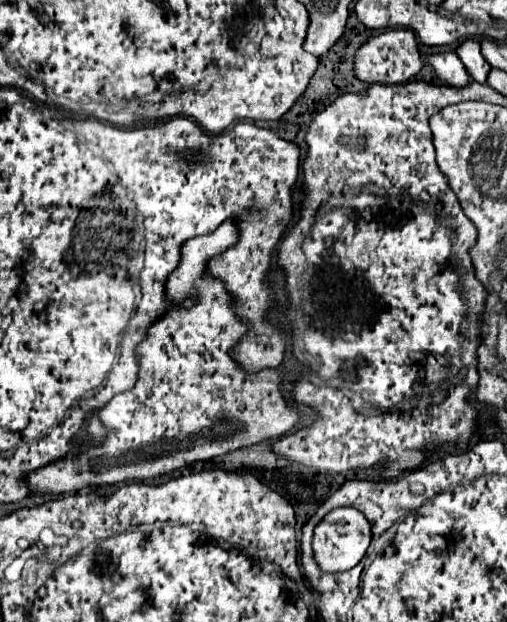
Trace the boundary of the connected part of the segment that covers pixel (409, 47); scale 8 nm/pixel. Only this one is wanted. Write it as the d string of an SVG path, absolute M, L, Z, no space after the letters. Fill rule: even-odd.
M389 30L379 36L369 38L355 56L355 74L363 82L381 84L403 84L409 82L423 68L421 52L417 48L417 38L411 30Z

